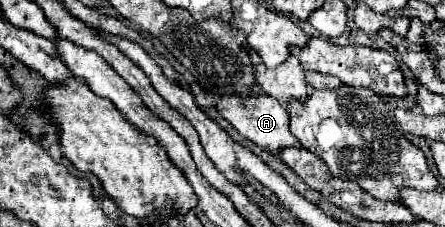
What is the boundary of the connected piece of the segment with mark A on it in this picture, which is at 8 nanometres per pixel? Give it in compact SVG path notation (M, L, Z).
M216 96L216 110L250 142L256 146L268 150L268 152L280 152L282 148L300 148L300 142L290 132L290 116L288 110L276 102L272 96L254 96L248 100L242 100L240 96Z

